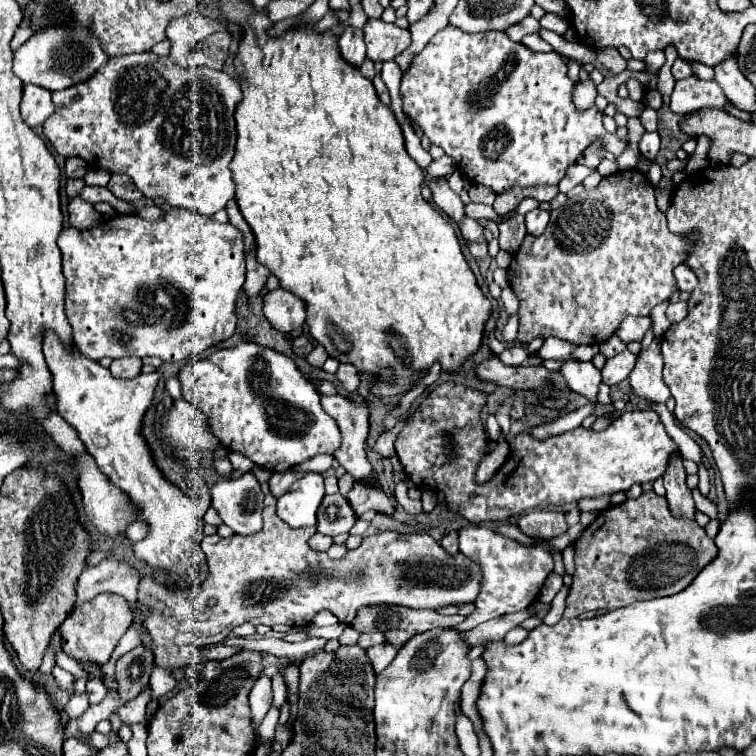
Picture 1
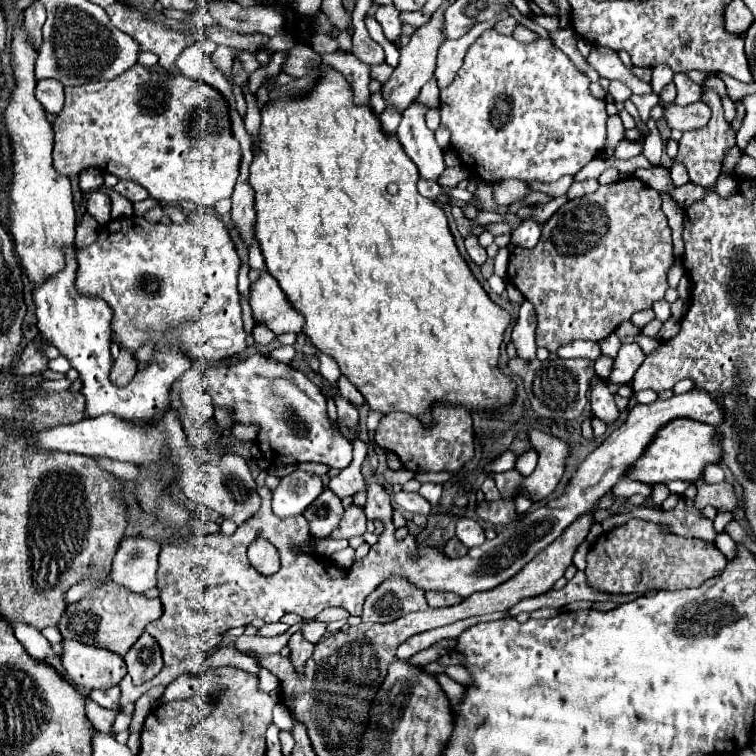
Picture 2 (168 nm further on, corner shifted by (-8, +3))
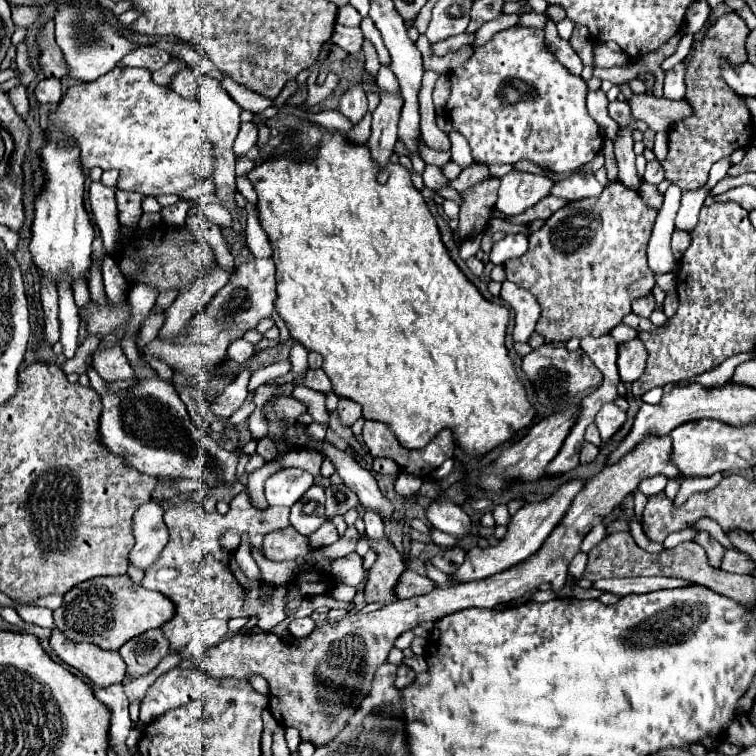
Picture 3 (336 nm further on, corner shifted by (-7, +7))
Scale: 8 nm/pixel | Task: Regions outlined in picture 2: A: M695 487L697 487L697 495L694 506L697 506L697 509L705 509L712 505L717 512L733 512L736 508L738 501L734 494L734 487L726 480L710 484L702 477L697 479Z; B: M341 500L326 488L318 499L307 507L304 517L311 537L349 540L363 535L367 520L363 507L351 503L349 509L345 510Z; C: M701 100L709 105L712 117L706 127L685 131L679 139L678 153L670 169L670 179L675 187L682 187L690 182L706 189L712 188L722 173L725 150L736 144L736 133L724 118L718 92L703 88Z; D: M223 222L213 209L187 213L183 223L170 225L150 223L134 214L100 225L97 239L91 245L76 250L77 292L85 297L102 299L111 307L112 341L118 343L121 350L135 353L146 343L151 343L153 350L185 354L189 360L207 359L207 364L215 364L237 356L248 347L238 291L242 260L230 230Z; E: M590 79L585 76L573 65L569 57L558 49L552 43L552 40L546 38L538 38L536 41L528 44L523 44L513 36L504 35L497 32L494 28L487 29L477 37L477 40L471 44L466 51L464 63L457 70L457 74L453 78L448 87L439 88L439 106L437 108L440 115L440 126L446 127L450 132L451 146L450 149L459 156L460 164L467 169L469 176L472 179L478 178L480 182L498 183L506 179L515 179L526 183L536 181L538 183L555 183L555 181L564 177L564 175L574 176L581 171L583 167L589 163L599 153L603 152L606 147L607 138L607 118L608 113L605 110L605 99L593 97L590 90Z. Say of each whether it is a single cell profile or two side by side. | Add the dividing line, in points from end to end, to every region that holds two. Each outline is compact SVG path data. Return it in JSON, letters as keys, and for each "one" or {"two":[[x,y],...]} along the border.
{"A":"one","B":{"two":[[346,510],[338,524],[330,537]]},"C":{"two":[[674,162],[680,161],[685,166],[690,182]]},"D":"one","E":"one"}

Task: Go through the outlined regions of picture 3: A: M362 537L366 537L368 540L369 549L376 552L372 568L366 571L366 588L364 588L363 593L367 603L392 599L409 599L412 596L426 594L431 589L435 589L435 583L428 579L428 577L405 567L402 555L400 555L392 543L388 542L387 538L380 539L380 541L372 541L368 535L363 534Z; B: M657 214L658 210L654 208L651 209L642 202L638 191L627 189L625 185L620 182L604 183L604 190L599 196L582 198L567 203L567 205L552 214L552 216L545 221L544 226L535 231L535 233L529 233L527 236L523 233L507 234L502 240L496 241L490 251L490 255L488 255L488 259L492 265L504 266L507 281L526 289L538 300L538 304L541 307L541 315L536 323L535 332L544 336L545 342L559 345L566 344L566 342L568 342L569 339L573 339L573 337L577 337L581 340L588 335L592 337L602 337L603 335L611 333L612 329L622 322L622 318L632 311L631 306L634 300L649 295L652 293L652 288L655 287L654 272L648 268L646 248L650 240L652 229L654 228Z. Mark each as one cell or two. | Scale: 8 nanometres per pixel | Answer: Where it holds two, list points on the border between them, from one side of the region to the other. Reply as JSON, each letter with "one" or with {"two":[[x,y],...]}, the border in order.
{"A":{"two":[[406,568],[399,575],[394,586],[394,593],[397,598]]},"B":{"two":[[527,235],[527,248],[522,254],[508,259],[503,265]]}}

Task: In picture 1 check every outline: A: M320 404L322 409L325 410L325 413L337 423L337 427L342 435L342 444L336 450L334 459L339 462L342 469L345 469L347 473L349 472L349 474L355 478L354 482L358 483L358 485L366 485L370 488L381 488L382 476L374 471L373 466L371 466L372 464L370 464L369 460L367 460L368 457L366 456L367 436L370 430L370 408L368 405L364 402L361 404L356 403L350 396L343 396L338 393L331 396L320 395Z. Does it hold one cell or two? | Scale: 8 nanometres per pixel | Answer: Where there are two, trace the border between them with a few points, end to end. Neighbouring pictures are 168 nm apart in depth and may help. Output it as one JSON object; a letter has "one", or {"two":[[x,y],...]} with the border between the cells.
{"A":"one"}

